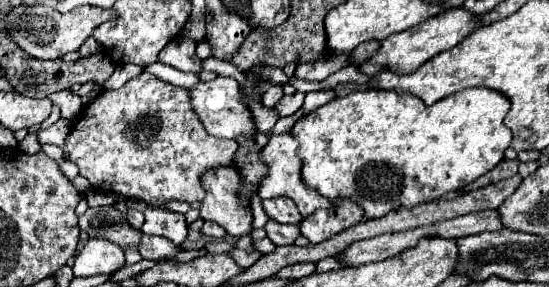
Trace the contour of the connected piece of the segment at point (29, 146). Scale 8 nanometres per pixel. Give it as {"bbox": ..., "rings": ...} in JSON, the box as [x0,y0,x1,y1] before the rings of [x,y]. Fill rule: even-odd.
{"bbox":[19,129,41,155],"rings":[[[38,129],[35,132],[28,133],[26,137],[21,142],[19,142],[19,148],[30,155],[39,152],[41,149],[41,144],[37,140],[37,134],[39,131],[40,130]]]}

